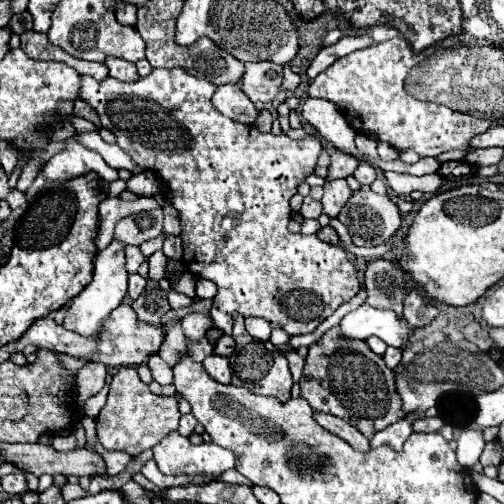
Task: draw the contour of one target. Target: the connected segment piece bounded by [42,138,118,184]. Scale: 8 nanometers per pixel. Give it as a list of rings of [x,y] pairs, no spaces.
[[[70,138],[68,146],[60,154],[52,156],[48,164],[42,168],[42,176],[48,182],[56,184],[64,184],[76,176],[86,176],[90,172],[98,174],[98,178],[104,184],[118,180],[118,170],[110,168],[98,152],[92,152],[82,144],[78,144],[76,138]]]

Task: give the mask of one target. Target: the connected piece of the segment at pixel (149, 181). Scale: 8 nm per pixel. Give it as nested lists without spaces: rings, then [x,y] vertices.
[[[152,170],[132,174],[128,180],[128,190],[136,196],[156,196],[160,192],[160,178]]]

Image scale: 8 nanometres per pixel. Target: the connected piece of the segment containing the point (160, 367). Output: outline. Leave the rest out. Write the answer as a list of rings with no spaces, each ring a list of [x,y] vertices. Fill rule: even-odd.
[[[152,354],[148,358],[148,368],[158,384],[162,384],[162,386],[172,384],[172,368],[168,368],[168,364],[158,354]]]

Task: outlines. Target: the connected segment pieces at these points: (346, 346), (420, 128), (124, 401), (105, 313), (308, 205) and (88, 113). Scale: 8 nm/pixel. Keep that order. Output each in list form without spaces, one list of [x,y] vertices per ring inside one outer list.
[[[336,328],[328,330],[318,342],[308,348],[300,388],[302,398],[306,398],[316,412],[338,416],[368,438],[406,416],[402,412],[400,396],[396,396],[394,372],[384,364],[382,356],[372,354],[366,342],[338,340]]]
[[[402,36],[368,46],[336,60],[330,68],[320,72],[310,82],[308,96],[332,102],[358,134],[378,142],[388,142],[400,152],[414,150],[418,156],[426,158],[438,156],[446,150],[468,150],[470,138],[486,132],[488,126],[496,126],[496,122],[452,110],[444,104],[416,100],[404,90],[404,78],[410,68],[414,68],[420,60],[438,48],[440,44],[428,48],[422,54],[414,54]]]
[[[120,368],[114,374],[114,380],[110,384],[110,394],[106,400],[106,406],[100,410],[96,418],[96,432],[98,440],[106,450],[122,450],[130,456],[138,456],[146,448],[154,448],[160,438],[164,438],[168,432],[178,430],[178,402],[176,398],[158,396],[152,394],[148,384],[144,384],[136,368]]]
[[[112,242],[104,252],[98,252],[94,258],[94,276],[92,282],[72,300],[72,304],[66,310],[64,328],[78,332],[82,336],[98,336],[102,332],[102,322],[110,316],[110,312],[122,304],[122,298],[128,290],[128,272],[124,268],[124,244]]]
[[[306,196],[302,202],[302,208],[300,208],[300,214],[302,214],[302,218],[318,218],[322,214],[322,204],[318,200]]]
[[[76,100],[74,102],[74,114],[76,116],[82,116],[82,118],[86,118],[86,120],[90,120],[98,130],[102,128],[102,124],[100,124],[100,120],[98,120],[98,114],[96,114],[96,110],[86,102],[86,100]]]

